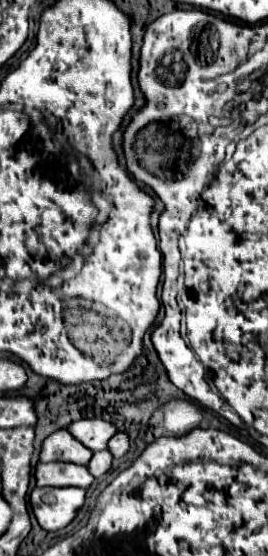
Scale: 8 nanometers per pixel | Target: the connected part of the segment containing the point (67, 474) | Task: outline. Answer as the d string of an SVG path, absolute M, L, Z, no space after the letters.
M38 463L36 471L36 487L80 487L86 489L94 477L88 473L84 465L74 463Z

